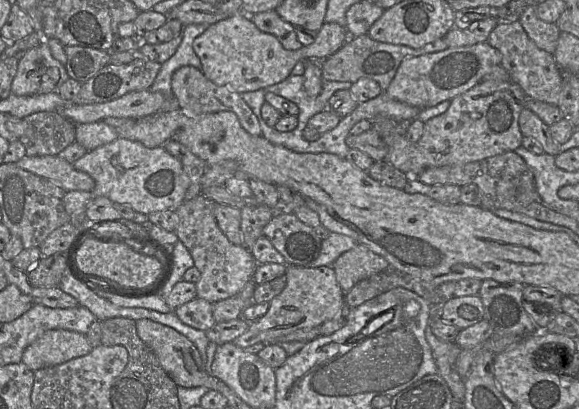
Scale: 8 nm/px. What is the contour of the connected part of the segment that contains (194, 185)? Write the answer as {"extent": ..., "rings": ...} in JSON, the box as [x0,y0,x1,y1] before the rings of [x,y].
{"extent":[162,141,206,200],"rings":[[[166,141],[162,146],[168,153],[181,162],[183,171],[189,178],[185,200],[191,200],[197,197],[201,194],[200,180],[206,170],[206,163],[194,155],[186,146],[177,141]]]}

